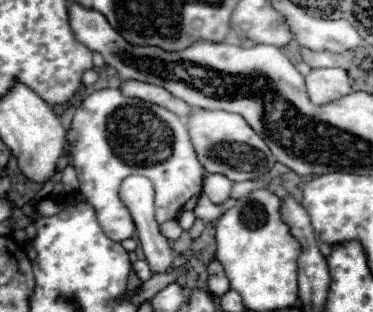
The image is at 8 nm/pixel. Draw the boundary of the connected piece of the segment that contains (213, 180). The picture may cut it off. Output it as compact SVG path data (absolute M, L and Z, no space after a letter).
M207 174L203 180L203 192L211 198L211 202L219 204L225 202L229 198L233 182L227 180L227 176L219 176L219 174Z

